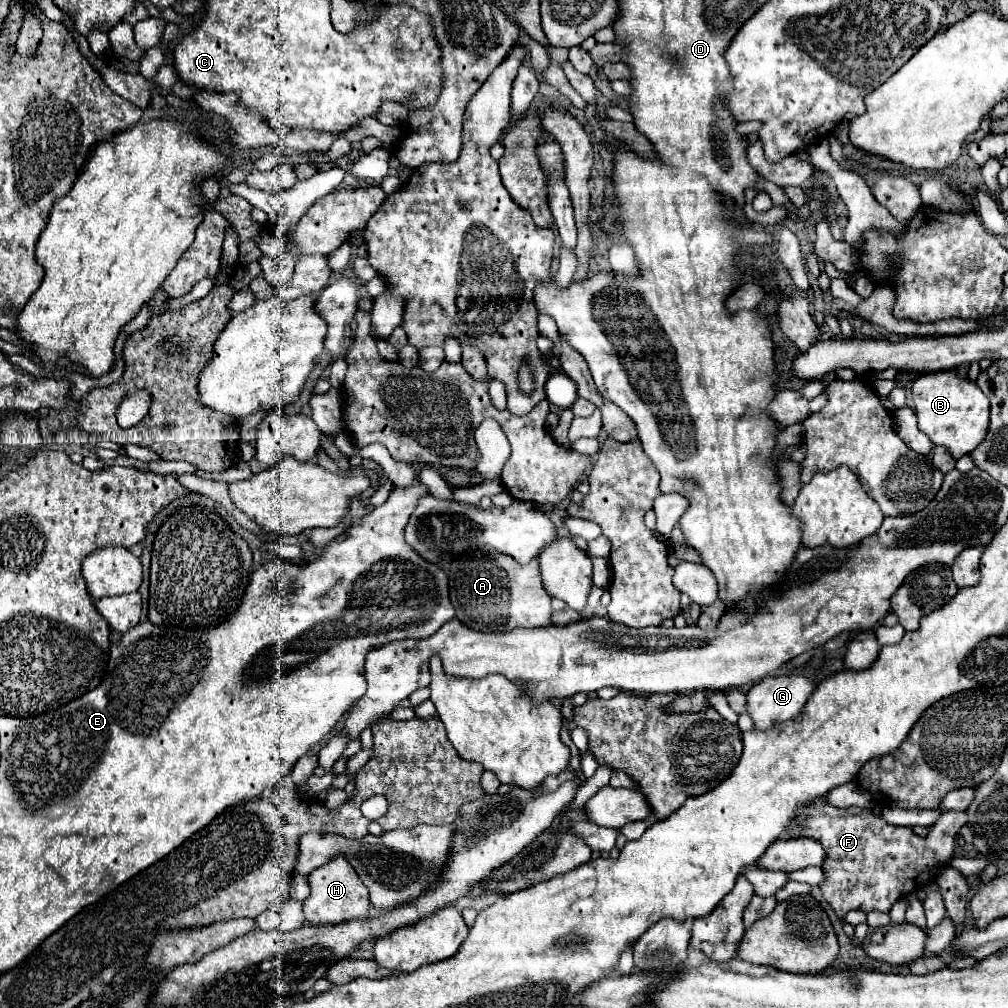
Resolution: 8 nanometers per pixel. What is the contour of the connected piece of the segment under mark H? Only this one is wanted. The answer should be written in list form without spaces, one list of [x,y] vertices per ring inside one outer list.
[[[343,856],[333,858],[329,864],[313,870],[307,878],[309,878],[309,888],[311,888],[309,898],[303,902],[303,912],[305,912],[307,924],[335,926],[335,924],[343,924],[349,920],[365,920],[369,916],[371,902],[369,902],[367,888],[359,880],[353,866]]]

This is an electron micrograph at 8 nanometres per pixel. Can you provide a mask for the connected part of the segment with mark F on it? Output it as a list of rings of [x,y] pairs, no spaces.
[[[823,800],[799,810],[797,818],[805,816],[809,816],[809,820],[805,832],[799,836],[819,840],[827,852],[827,860],[821,866],[827,878],[821,884],[821,890],[839,918],[845,918],[849,910],[857,908],[863,912],[889,912],[897,900],[927,886],[927,882],[935,880],[939,868],[953,856],[955,834],[967,822],[965,812],[943,812],[933,824],[929,836],[921,838],[911,828],[891,826],[875,818],[871,810],[833,808]]]

